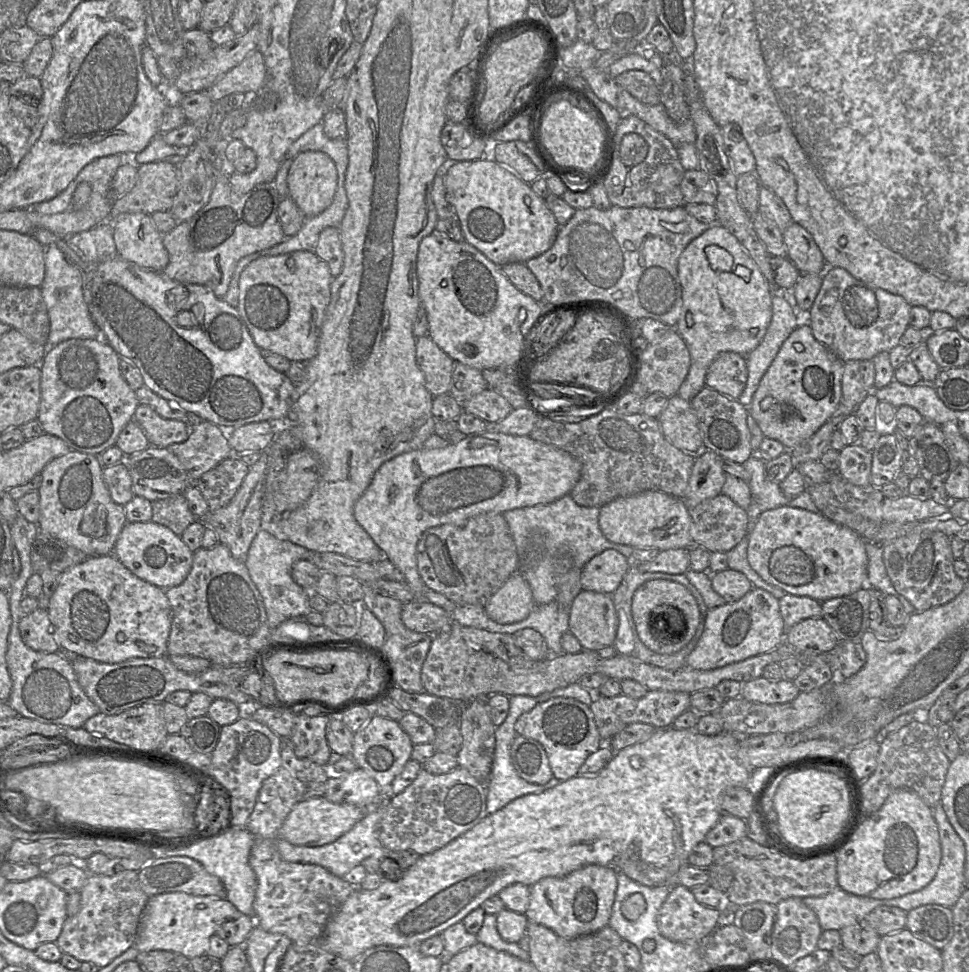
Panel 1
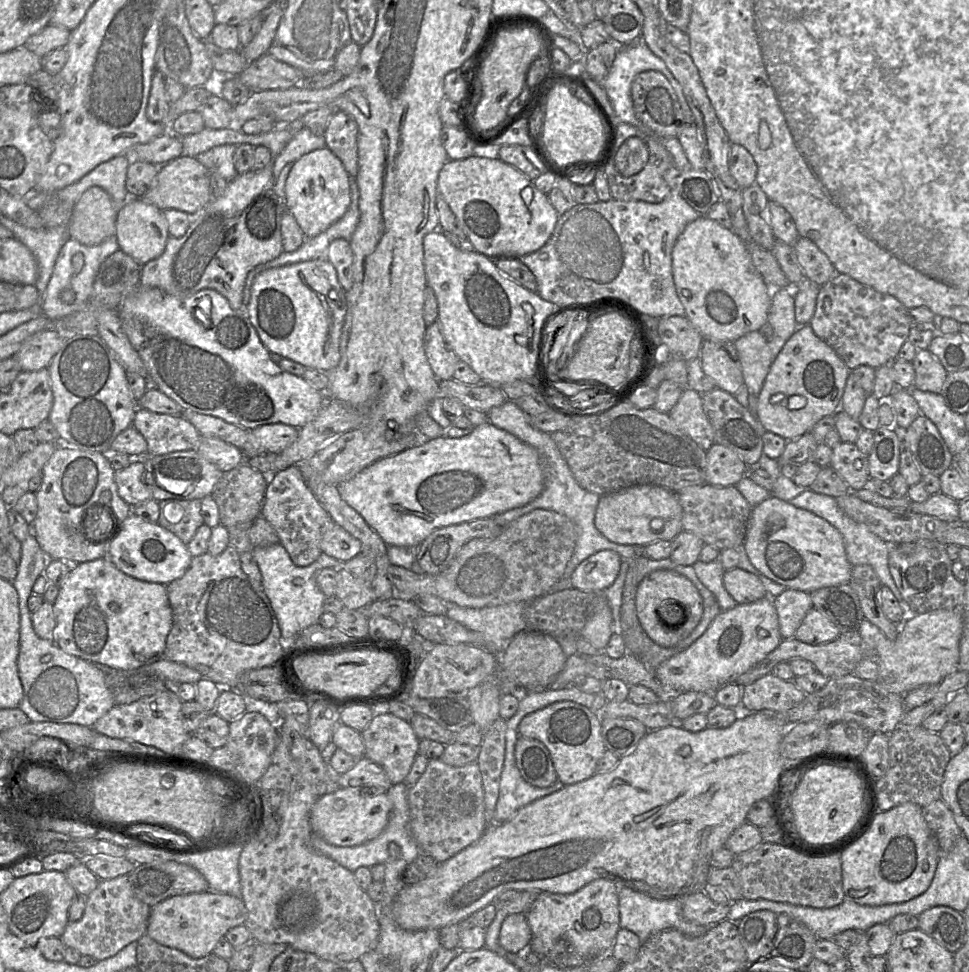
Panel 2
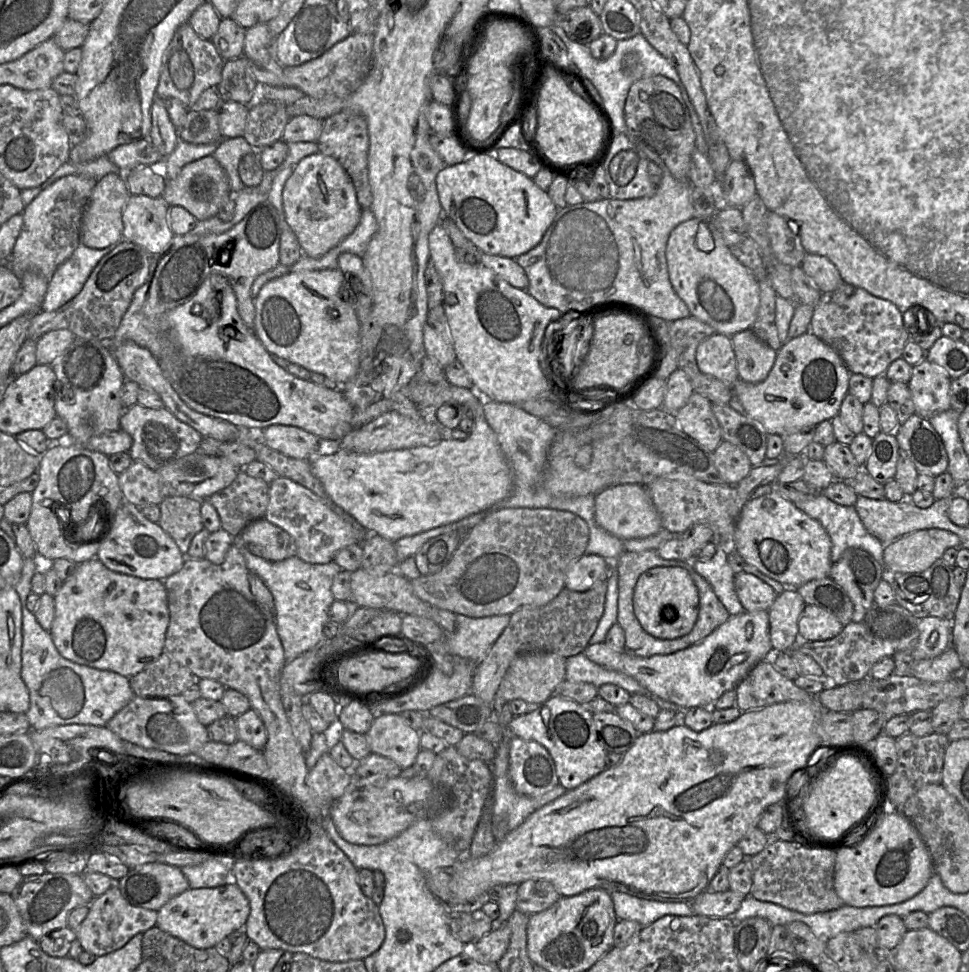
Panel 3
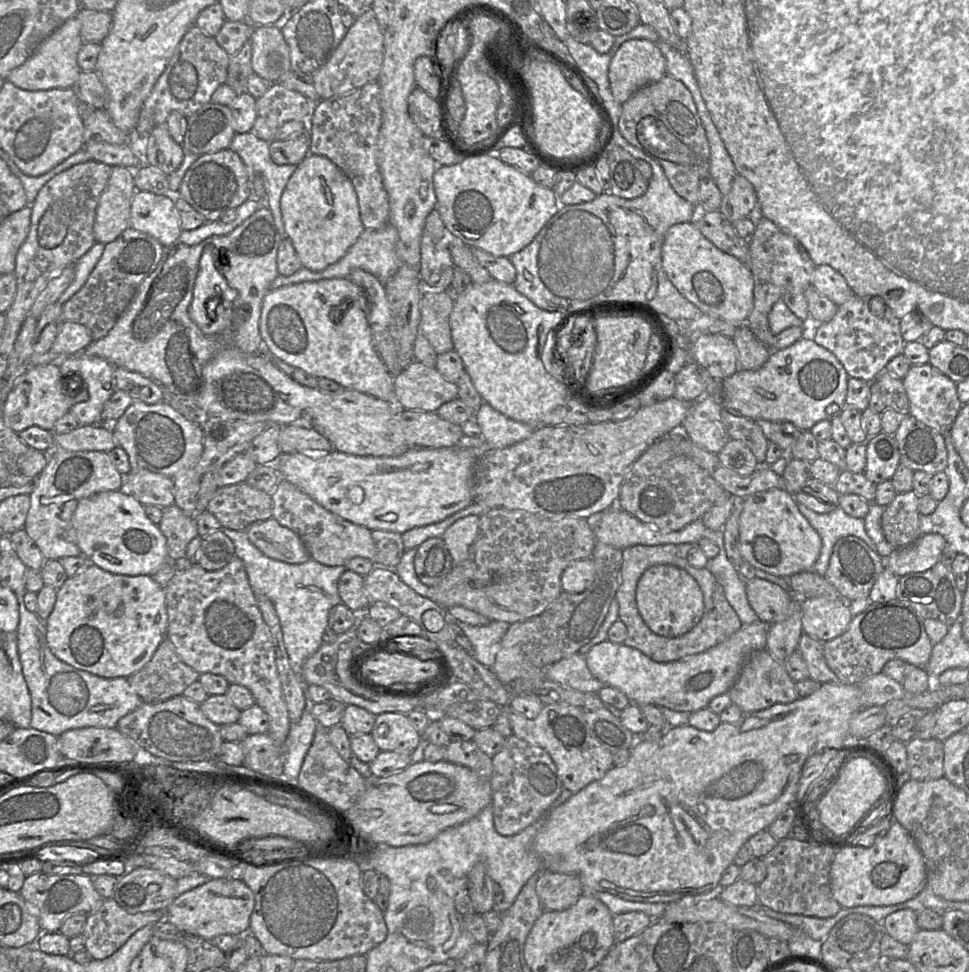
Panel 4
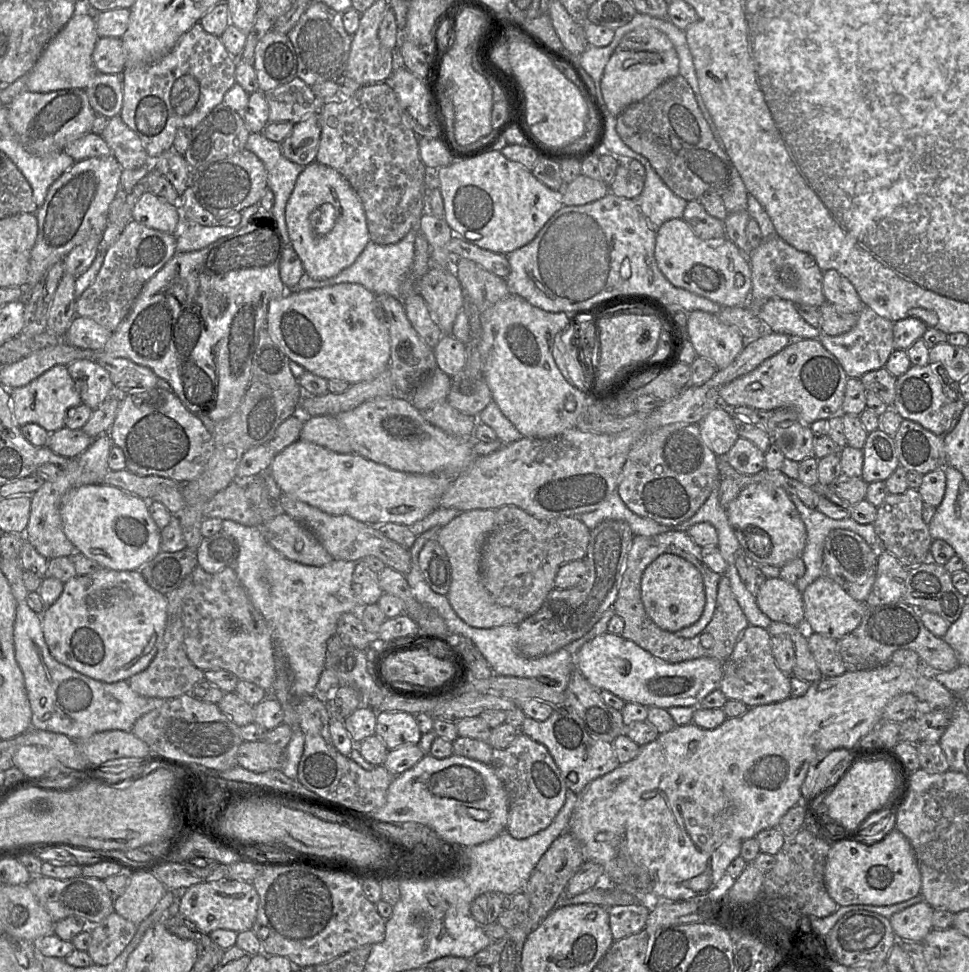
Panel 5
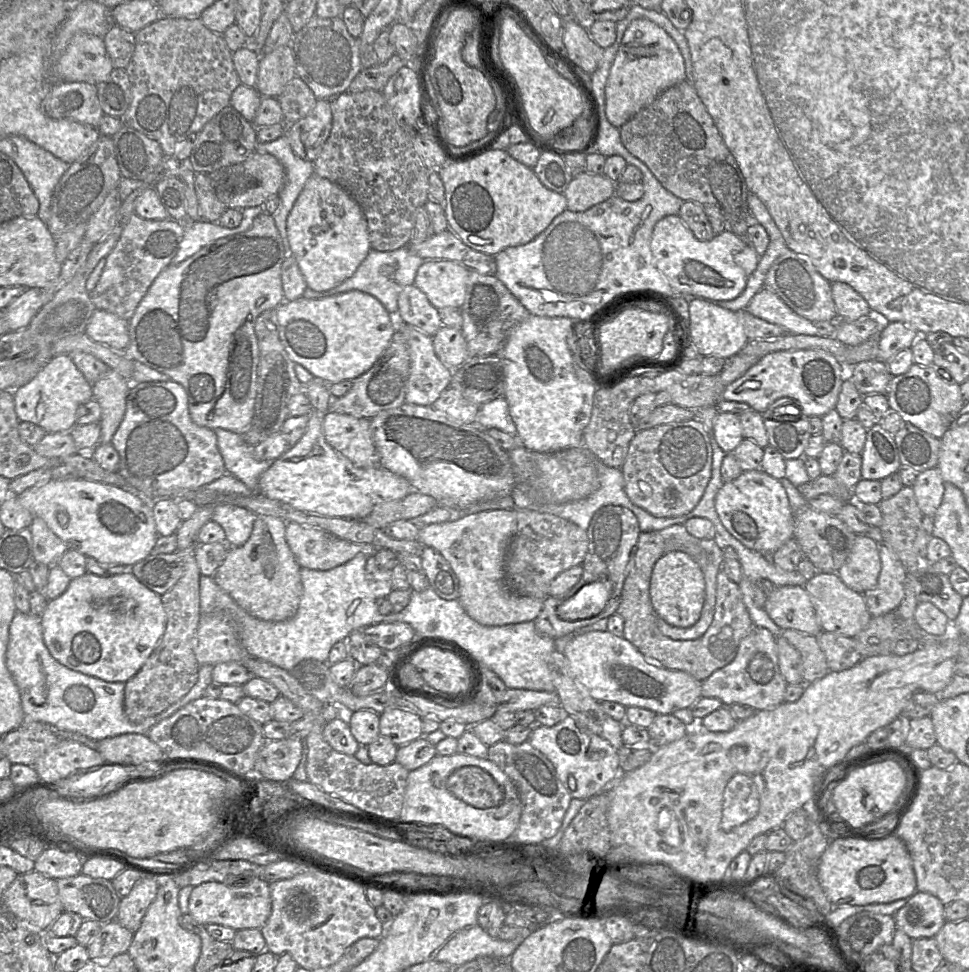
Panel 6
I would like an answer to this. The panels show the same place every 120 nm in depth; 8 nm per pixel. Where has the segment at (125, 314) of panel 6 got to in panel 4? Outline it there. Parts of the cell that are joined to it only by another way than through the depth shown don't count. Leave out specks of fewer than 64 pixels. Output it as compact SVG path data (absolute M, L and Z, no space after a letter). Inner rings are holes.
M129 226L114 241L105 245L100 260L85 284L70 300L62 305L63 321L72 321L84 325L90 330L93 341L106 336L127 309L140 283L155 270L163 252L164 246L156 238Z

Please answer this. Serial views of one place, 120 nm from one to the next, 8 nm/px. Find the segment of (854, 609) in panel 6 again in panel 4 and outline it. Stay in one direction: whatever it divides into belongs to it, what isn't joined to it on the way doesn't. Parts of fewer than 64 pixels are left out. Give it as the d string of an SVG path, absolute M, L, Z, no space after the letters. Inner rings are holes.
M806 598L801 602L803 633L821 642L842 635L853 619L848 602L825 598Z

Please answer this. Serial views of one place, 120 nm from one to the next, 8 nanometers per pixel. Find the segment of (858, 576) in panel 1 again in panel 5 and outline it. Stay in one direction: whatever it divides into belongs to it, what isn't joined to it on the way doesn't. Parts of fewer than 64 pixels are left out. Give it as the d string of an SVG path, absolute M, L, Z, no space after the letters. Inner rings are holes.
M753 483L741 489L737 498L726 507L730 526L745 554L754 562L776 566L801 557L806 546L805 524L782 487L773 483Z

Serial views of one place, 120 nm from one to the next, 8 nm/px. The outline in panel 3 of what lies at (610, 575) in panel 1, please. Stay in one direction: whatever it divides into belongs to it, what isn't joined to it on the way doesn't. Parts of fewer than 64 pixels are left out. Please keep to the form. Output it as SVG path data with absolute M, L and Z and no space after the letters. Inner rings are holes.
M595 554L582 555L569 568L565 578L565 588L585 592L595 583L606 579L610 570L610 563Z

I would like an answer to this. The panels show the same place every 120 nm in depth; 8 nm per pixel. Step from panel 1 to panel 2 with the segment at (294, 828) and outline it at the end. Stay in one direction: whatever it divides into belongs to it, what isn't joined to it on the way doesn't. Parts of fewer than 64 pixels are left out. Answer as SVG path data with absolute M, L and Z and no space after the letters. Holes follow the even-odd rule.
M360 787L333 788L320 796L310 811L313 834L334 846L358 846L378 837L386 828L393 803L387 793L364 795Z

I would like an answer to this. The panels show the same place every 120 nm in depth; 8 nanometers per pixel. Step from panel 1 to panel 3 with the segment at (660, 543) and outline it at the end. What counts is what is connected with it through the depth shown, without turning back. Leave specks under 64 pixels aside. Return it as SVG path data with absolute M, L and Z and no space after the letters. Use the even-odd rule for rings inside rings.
M622 484L608 487L595 497L595 521L602 529L624 541L645 538L662 529L661 518L645 486Z

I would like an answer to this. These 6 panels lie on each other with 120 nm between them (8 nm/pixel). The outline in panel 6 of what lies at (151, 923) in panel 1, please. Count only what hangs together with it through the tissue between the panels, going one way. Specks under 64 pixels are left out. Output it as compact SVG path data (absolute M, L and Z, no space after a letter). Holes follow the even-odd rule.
M254 877L242 886L232 886L217 881L204 882L195 886L189 897L189 914L203 925L219 924L235 929L261 929L268 920L271 910L269 882Z

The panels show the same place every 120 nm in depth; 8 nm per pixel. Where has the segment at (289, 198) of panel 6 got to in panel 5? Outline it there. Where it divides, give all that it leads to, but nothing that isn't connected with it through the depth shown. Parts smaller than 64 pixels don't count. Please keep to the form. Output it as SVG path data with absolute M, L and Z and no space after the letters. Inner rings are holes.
M262 132L250 133L245 149L253 152L264 164L267 185L274 195L271 212L276 219L284 245L290 245L285 207L304 167L285 158L280 143L267 139Z

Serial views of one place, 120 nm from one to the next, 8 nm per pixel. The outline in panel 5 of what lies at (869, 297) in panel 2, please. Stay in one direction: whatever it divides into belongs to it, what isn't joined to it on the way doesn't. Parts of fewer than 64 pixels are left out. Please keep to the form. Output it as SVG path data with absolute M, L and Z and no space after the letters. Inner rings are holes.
M863 306L857 317L855 326L849 331L837 336L821 332L819 336L821 344L837 358L849 378L861 378L867 372L885 367L890 354L895 350L894 322L879 316L867 306Z

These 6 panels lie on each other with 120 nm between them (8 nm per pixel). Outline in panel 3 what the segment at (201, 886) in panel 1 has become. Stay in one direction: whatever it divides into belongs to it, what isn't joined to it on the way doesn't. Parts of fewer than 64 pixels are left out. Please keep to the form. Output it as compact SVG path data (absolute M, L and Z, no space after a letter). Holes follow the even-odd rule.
M160 862L130 868L115 885L131 905L155 911L189 889L189 882L179 867Z

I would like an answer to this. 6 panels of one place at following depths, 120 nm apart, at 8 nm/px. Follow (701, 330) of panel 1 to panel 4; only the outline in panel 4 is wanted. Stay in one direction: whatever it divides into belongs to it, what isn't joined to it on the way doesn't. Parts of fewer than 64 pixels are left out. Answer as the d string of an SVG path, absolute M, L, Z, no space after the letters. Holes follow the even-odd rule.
M691 222L675 224L669 228L664 238L661 255L662 267L670 282L702 314L718 317L734 326L746 324L753 308L754 279L745 262L717 248Z

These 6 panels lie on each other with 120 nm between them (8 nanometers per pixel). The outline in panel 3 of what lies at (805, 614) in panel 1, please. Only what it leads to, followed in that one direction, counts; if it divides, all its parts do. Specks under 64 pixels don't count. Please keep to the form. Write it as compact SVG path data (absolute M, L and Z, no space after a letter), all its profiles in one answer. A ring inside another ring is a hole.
M786 590L777 596L768 610L774 653L787 651L798 640L798 621L805 606L803 597L796 590Z

